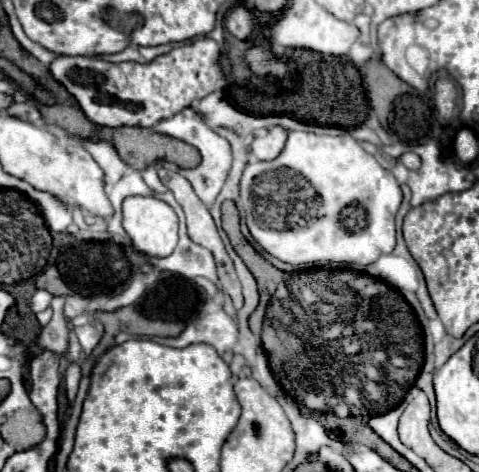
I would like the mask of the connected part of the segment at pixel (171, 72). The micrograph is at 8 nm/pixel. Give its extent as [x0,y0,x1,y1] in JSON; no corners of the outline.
[50,38,228,128]

